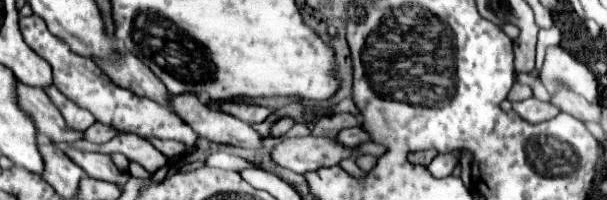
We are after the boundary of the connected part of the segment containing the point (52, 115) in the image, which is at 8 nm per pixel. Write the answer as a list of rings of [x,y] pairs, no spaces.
[[[16,79],[16,103],[24,113],[28,113],[36,129],[54,143],[82,139],[82,133],[76,133],[64,125],[64,117],[60,117],[60,111],[52,105],[52,101],[48,101],[48,95],[42,89],[24,85]]]

